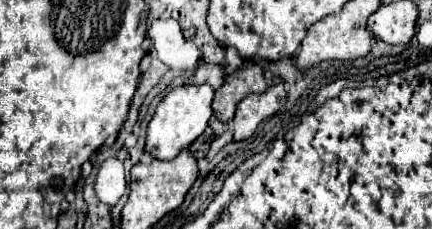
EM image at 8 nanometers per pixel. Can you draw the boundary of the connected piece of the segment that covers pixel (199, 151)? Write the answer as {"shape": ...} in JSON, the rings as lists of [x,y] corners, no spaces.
{"shape":[[[208,126],[192,144],[190,144],[190,152],[194,154],[194,158],[204,158],[206,154],[208,154],[208,150],[210,150],[210,144],[212,144],[212,138],[214,138],[214,132],[212,132],[212,128]]]}

